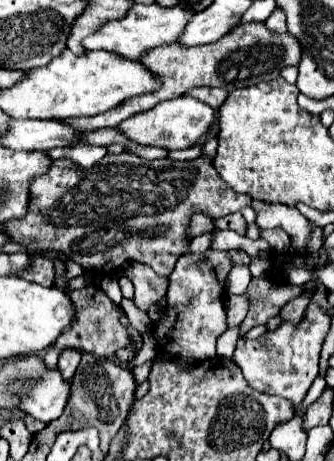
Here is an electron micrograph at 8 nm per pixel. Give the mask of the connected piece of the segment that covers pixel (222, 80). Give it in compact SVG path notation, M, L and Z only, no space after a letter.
M247 22L231 30L223 40L193 48L183 48L183 44L167 44L161 48L153 48L147 52L147 56L141 56L139 60L151 68L151 72L159 74L163 78L163 86L147 96L137 96L121 104L119 108L113 108L111 112L105 112L103 116L93 118L75 118L67 120L79 130L99 130L107 126L119 126L121 120L131 118L133 114L139 114L143 110L153 108L155 104L171 98L185 96L191 88L209 86L209 88L223 88L227 92L233 92L235 88L247 88L251 84L261 84L267 80L275 80L281 76L281 70L287 66L299 66L301 56L301 44L291 36L289 32L277 34L271 32L263 22Z

